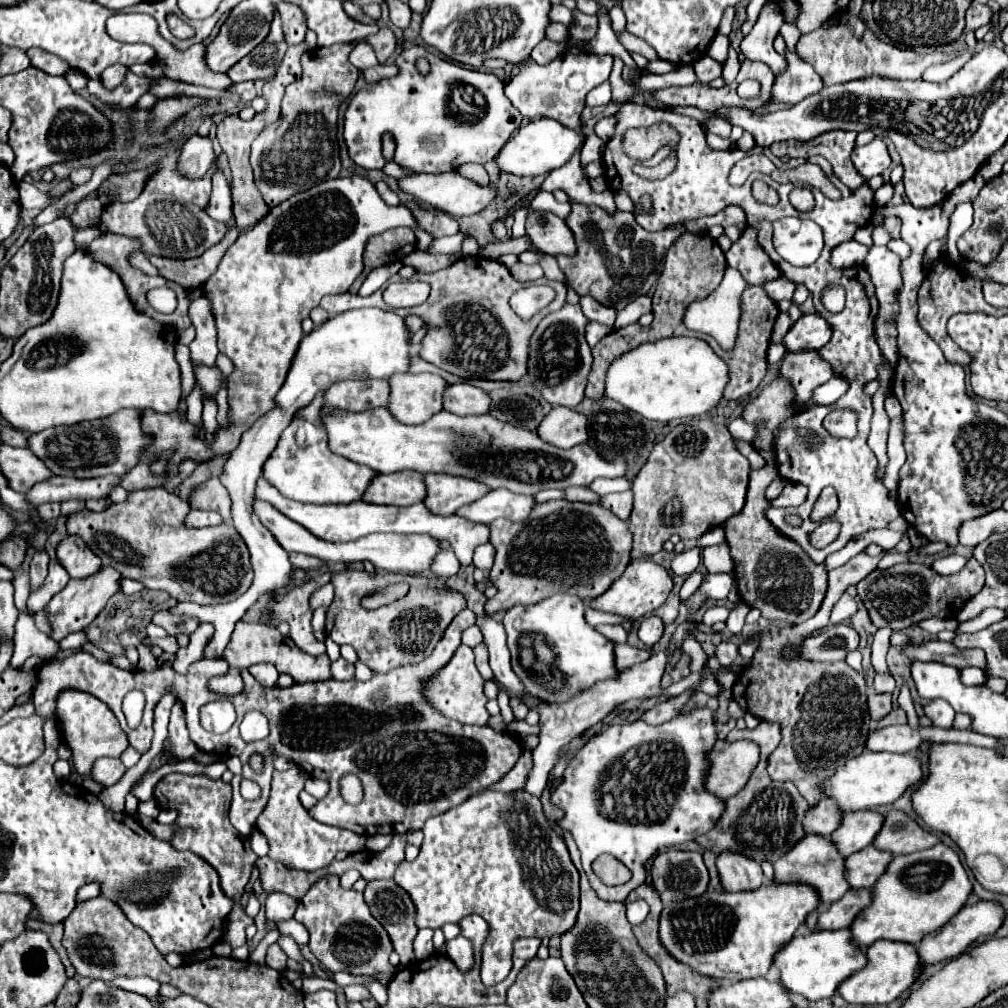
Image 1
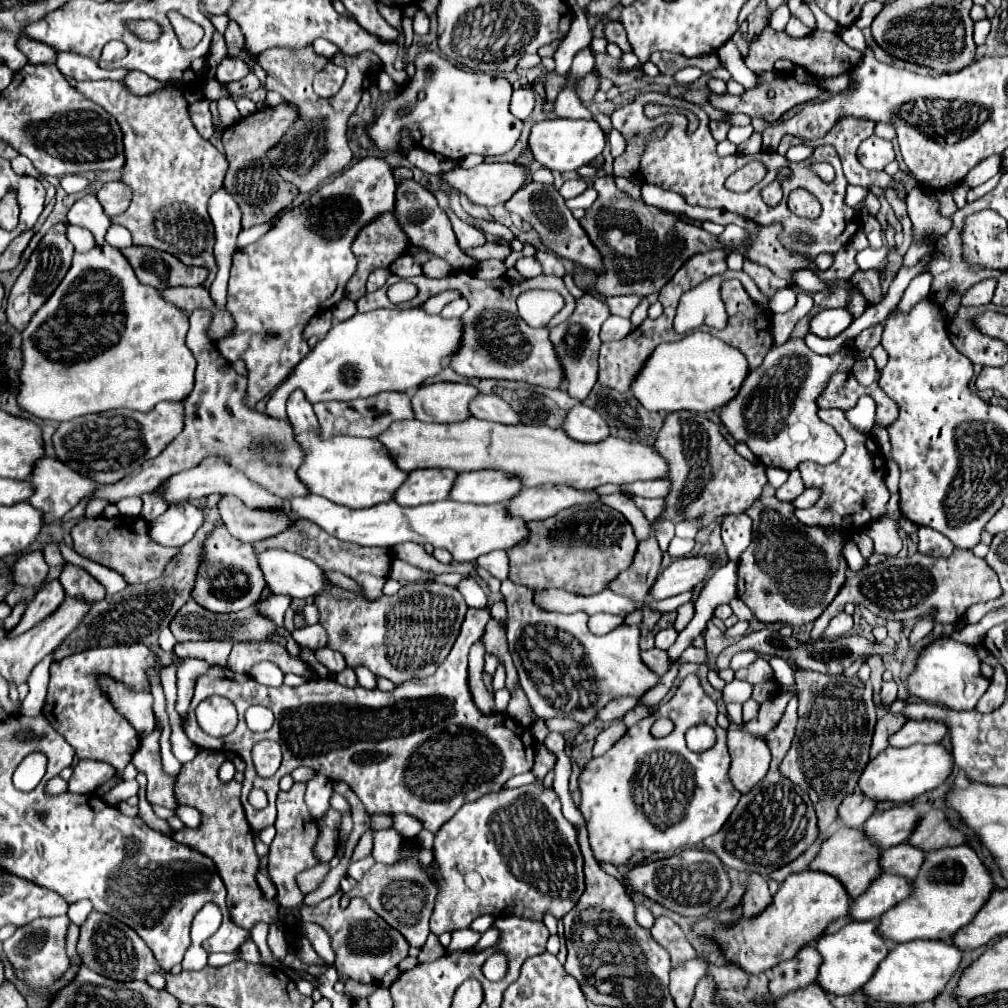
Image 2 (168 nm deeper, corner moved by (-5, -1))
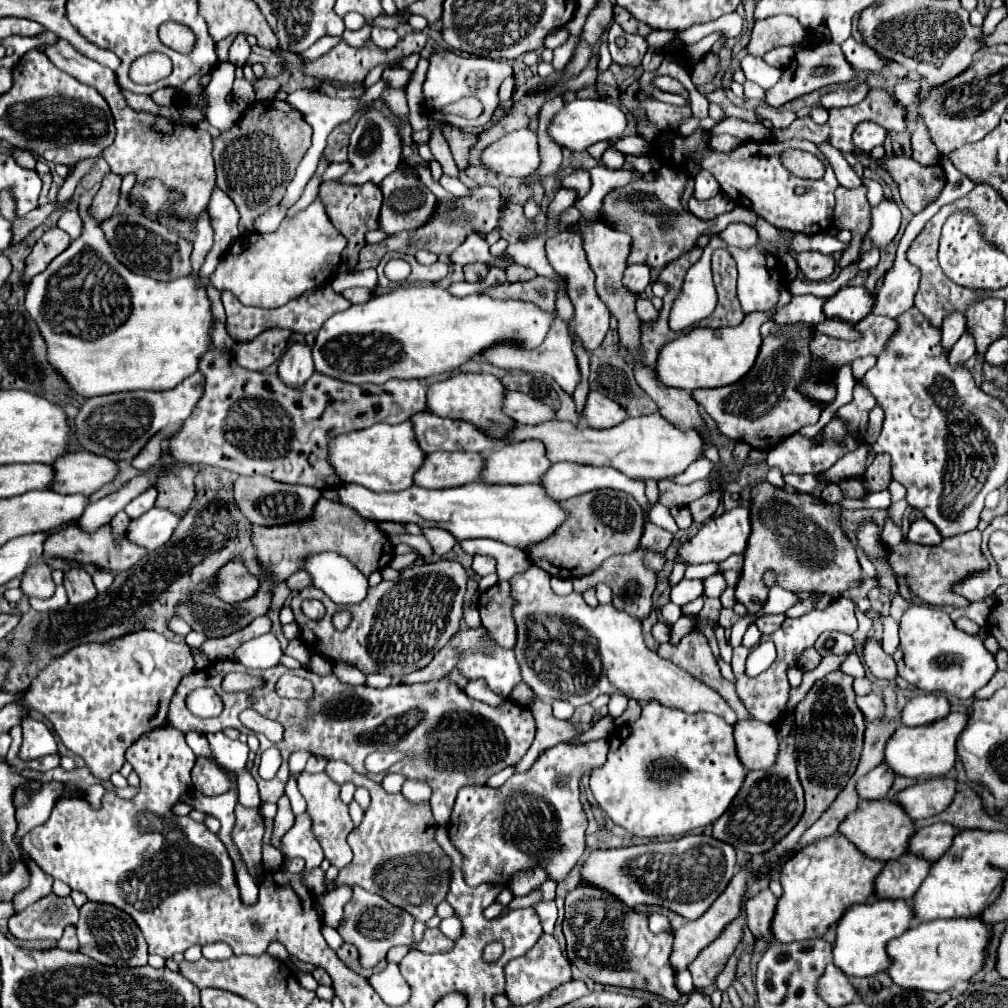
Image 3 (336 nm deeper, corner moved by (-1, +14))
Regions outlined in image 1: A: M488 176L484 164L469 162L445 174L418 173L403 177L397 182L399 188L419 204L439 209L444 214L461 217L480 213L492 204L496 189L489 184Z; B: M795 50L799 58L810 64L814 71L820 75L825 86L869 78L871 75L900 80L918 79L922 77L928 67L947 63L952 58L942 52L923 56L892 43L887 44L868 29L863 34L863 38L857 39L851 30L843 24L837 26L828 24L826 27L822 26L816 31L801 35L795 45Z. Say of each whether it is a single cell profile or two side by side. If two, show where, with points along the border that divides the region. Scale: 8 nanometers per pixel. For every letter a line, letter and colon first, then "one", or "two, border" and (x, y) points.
A: two, border (456, 170), (480, 184), (488, 184)
B: one

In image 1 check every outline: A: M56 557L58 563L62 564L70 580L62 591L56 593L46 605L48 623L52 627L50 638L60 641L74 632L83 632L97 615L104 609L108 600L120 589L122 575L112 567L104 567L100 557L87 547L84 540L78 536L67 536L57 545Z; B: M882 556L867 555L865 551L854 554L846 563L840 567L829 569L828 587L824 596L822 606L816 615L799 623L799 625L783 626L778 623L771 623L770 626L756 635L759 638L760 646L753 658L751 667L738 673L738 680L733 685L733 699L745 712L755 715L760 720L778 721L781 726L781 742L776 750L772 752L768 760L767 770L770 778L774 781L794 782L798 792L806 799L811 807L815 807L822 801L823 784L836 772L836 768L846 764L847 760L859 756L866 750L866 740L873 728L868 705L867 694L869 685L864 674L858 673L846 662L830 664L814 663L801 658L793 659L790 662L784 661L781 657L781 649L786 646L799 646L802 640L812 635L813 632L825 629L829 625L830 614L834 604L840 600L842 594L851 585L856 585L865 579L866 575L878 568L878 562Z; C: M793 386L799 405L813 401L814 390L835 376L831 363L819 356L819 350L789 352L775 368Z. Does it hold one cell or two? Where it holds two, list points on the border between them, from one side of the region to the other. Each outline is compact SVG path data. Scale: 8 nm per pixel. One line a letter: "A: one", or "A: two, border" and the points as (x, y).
A: two, border (102, 565), (94, 574), (89, 574), (84, 578), (70, 578)
B: one
C: one

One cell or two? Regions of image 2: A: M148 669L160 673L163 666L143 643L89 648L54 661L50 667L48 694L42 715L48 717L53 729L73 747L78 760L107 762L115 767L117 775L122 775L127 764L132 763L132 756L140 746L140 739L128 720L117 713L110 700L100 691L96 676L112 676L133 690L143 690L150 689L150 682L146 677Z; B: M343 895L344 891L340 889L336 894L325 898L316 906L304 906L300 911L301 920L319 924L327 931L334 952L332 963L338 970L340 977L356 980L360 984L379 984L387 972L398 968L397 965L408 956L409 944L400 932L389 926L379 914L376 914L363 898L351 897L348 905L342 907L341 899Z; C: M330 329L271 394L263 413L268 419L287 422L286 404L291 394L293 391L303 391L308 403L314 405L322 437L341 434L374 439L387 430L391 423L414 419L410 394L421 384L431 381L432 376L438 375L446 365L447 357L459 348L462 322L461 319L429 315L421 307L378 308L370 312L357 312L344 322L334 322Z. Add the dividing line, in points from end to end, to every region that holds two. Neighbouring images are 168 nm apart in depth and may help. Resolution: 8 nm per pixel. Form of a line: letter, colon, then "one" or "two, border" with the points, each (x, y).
A: one
B: one
C: two, border (409, 394), (386, 390), (368, 397), (350, 400), (328, 399), (314, 405)

